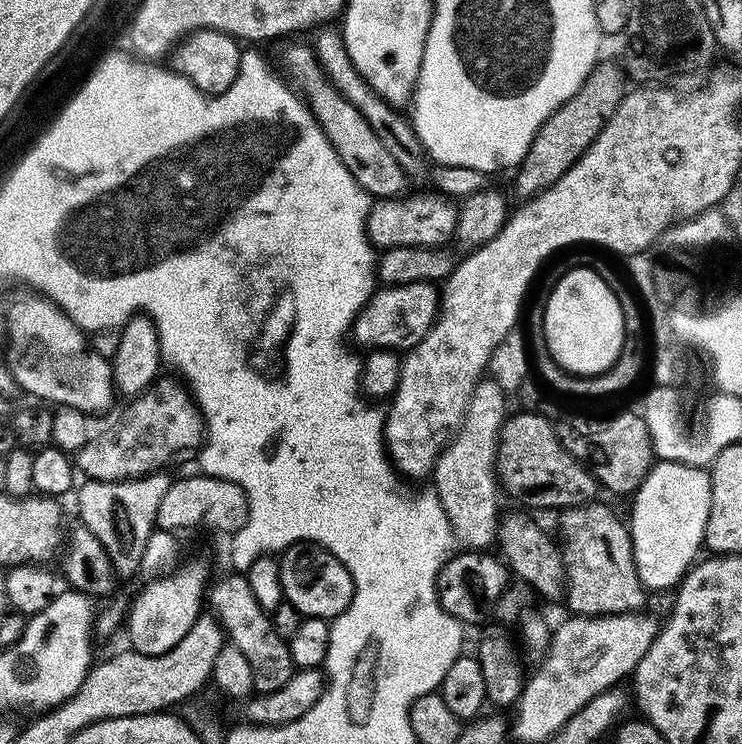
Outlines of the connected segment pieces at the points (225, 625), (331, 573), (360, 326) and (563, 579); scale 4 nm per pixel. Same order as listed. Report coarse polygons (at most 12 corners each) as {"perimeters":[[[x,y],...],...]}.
{"perimeters":[[[247,575],[213,583],[206,604],[242,650],[257,693],[292,677],[288,641]],[[319,544],[283,549],[284,599],[331,621],[354,594],[346,566]],[[432,282],[381,287],[354,321],[360,344],[411,349],[438,315]],[[529,513],[499,517],[495,547],[519,583],[563,601],[563,551]]]}

